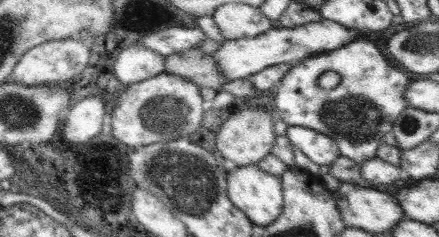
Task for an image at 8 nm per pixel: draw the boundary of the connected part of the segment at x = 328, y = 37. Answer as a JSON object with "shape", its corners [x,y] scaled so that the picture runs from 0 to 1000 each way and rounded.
{"shape":[[[731,72],[727,89],[686,101],[665,118],[638,118],[629,101],[629,118],[597,135],[588,152],[533,169],[515,165],[483,236],[492,257],[497,295],[526,342],[538,338],[538,329],[560,329],[574,308],[592,304],[599,287],[626,270],[674,270],[679,257],[702,245],[702,236],[779,203],[786,186],[811,165],[815,143],[825,139]]]}

